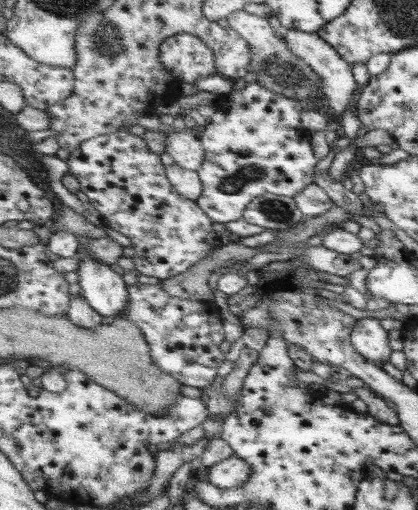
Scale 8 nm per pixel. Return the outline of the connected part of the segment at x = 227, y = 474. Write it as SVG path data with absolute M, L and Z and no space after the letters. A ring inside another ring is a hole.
M236 455L209 468L210 484L222 489L240 488L251 480L252 468Z

